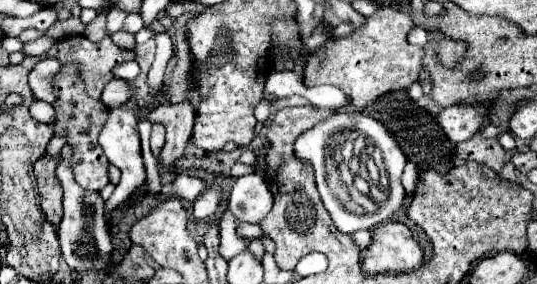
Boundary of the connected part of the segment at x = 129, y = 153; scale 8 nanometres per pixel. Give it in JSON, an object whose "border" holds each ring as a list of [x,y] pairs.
{"border":[[[127,102],[119,108],[109,110],[107,124],[103,126],[101,136],[99,136],[99,144],[103,146],[103,152],[105,152],[107,160],[121,170],[121,182],[117,184],[117,188],[115,188],[115,192],[111,194],[110,198],[105,201],[105,220],[107,222],[111,222],[111,211],[121,205],[121,202],[127,200],[129,190],[135,190],[147,178],[145,176],[145,166],[143,166],[143,156],[141,156],[141,140],[139,140],[139,132],[137,132],[137,118],[133,114],[133,108],[135,108],[135,102]]]}

